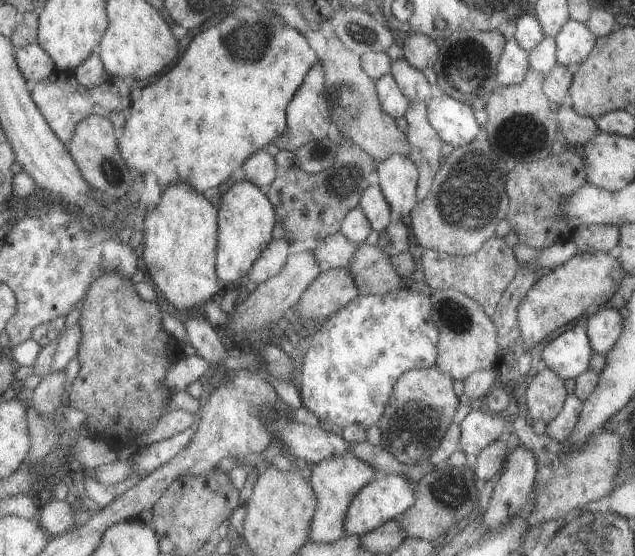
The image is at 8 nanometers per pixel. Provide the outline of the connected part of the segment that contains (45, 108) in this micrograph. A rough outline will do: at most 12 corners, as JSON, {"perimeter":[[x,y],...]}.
{"perimeter":[[54,72],[28,82],[33,102],[67,142],[89,115],[132,105],[121,77],[85,88]]}

